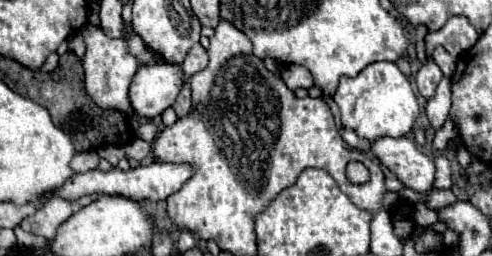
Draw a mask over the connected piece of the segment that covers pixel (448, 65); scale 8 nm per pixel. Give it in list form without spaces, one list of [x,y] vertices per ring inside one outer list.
[[[442,46],[435,48],[432,53],[432,58],[440,67],[443,75],[451,78],[454,69],[456,69],[457,58],[450,55]]]

